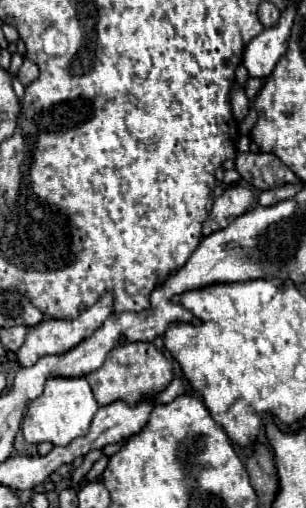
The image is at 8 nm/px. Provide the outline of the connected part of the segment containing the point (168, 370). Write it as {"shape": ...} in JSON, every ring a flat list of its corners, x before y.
{"shape":[[121,342,109,352,105,364,99,370,89,372,85,378,99,406,117,402,117,398,125,398,125,402,141,402,141,398,155,398,167,388,167,384,173,380,173,364,151,342]]}

